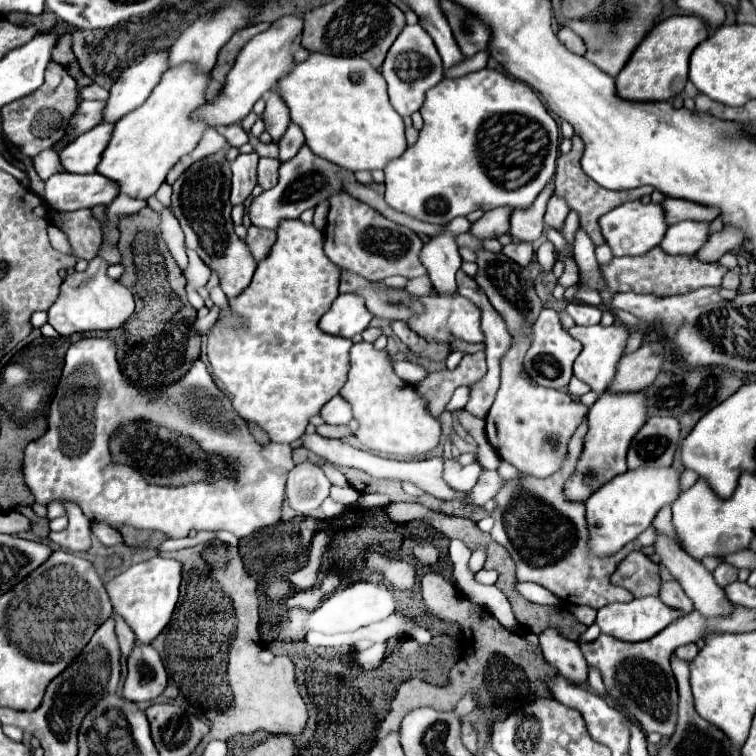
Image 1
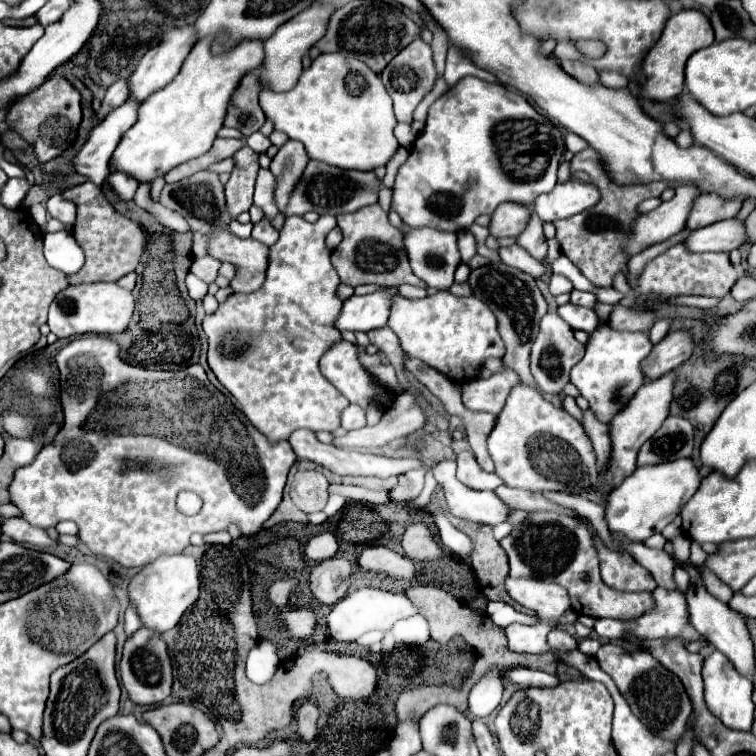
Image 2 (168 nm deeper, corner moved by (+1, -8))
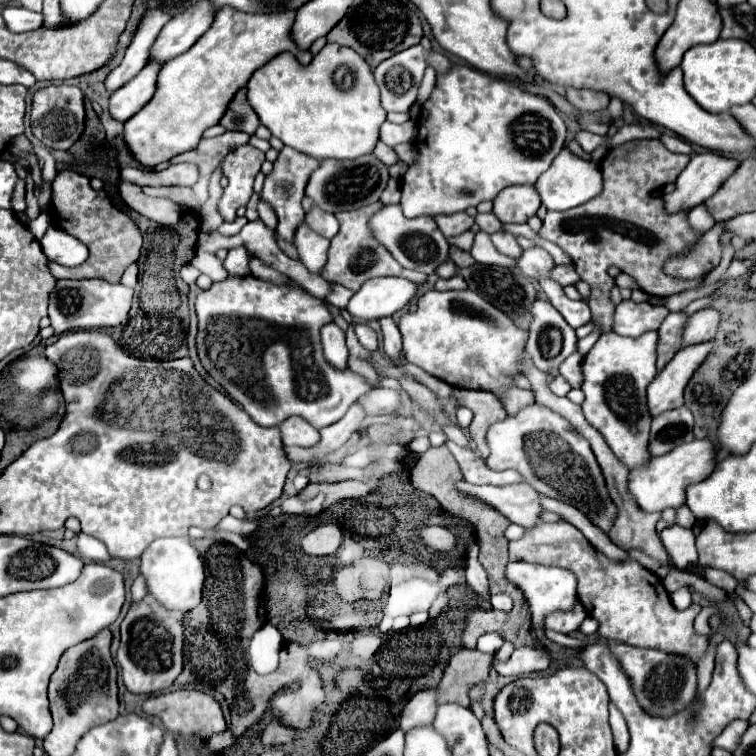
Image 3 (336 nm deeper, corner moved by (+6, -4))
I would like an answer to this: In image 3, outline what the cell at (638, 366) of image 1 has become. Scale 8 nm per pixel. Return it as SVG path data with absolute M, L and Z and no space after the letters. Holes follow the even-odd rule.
M704 308L692 314L682 330L682 346L692 346L692 344L702 344L712 340L718 328L718 320L720 316L712 308Z

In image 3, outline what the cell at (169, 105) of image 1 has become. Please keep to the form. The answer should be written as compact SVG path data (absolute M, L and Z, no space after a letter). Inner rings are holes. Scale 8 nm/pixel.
M222 8L216 12L212 26L184 54L166 62L156 80L156 92L150 102L124 124L124 142L134 160L144 168L192 150L202 140L204 130L218 124L232 96L248 84L250 76L280 52L292 52L300 64L312 60L310 52L302 52L290 40L290 28L296 12L282 16L254 16Z

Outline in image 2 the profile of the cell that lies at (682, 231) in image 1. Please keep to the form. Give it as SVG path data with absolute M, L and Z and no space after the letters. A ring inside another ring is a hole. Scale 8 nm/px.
M731 218L693 230L685 240L685 246L691 252L731 252L735 248L741 248L745 244L745 238L745 222Z

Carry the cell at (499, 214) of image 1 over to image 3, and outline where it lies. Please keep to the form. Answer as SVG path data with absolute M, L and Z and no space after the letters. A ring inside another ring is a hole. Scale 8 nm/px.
M510 186L494 198L494 216L504 224L524 224L540 208L534 186Z

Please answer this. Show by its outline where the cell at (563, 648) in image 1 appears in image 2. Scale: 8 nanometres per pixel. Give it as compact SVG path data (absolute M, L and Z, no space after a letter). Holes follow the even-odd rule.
M555 628L555 630L549 634L549 644L551 644L553 648L565 650L565 652L577 648L577 640L575 640L569 632L565 632L565 630L561 630L561 628Z

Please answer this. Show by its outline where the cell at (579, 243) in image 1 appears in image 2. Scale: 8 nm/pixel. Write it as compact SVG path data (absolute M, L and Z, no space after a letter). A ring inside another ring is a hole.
M617 306L609 316L609 326L619 332L649 332L653 324L655 324L655 314L649 310Z

